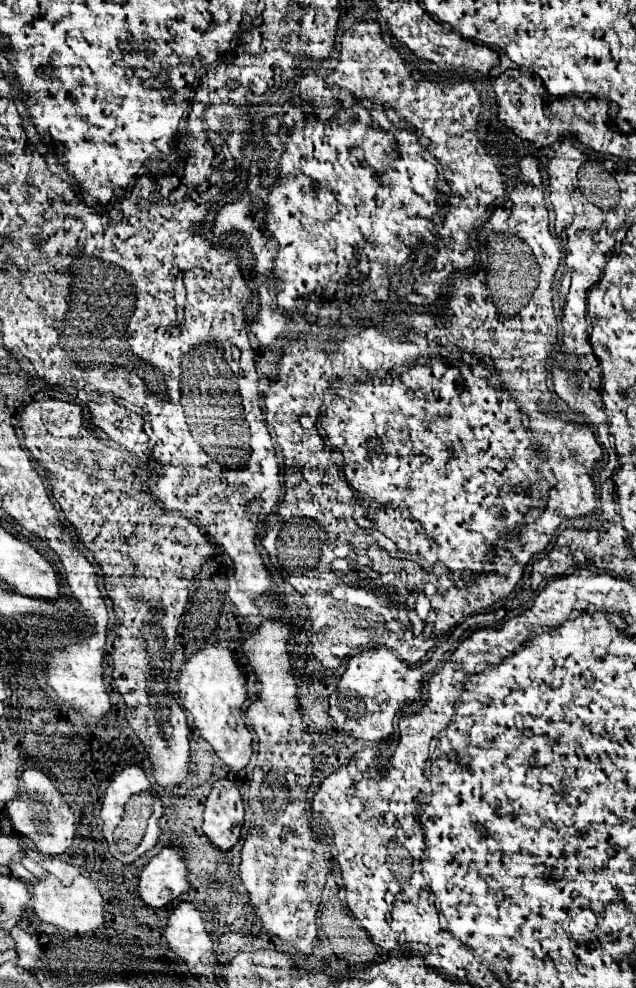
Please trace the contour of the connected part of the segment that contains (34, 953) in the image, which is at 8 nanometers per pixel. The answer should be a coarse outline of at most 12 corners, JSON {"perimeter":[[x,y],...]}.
{"perimeter":[[20,927],[10,931],[18,967],[36,967],[38,941]]}

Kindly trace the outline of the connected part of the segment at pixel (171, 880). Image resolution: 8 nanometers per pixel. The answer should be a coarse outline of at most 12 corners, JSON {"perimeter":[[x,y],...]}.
{"perimeter":[[164,847],[140,873],[152,909],[188,891],[180,847]]}

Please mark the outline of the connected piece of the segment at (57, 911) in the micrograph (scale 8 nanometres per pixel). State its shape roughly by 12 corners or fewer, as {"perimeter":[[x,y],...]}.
{"perimeter":[[46,875],[32,911],[74,933],[104,923],[104,899],[86,877],[66,887]]}

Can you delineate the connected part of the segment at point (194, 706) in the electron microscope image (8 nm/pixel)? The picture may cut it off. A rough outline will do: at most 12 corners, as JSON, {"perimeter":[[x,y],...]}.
{"perimeter":[[228,649],[194,653],[180,703],[230,771],[252,757],[246,675]]}

